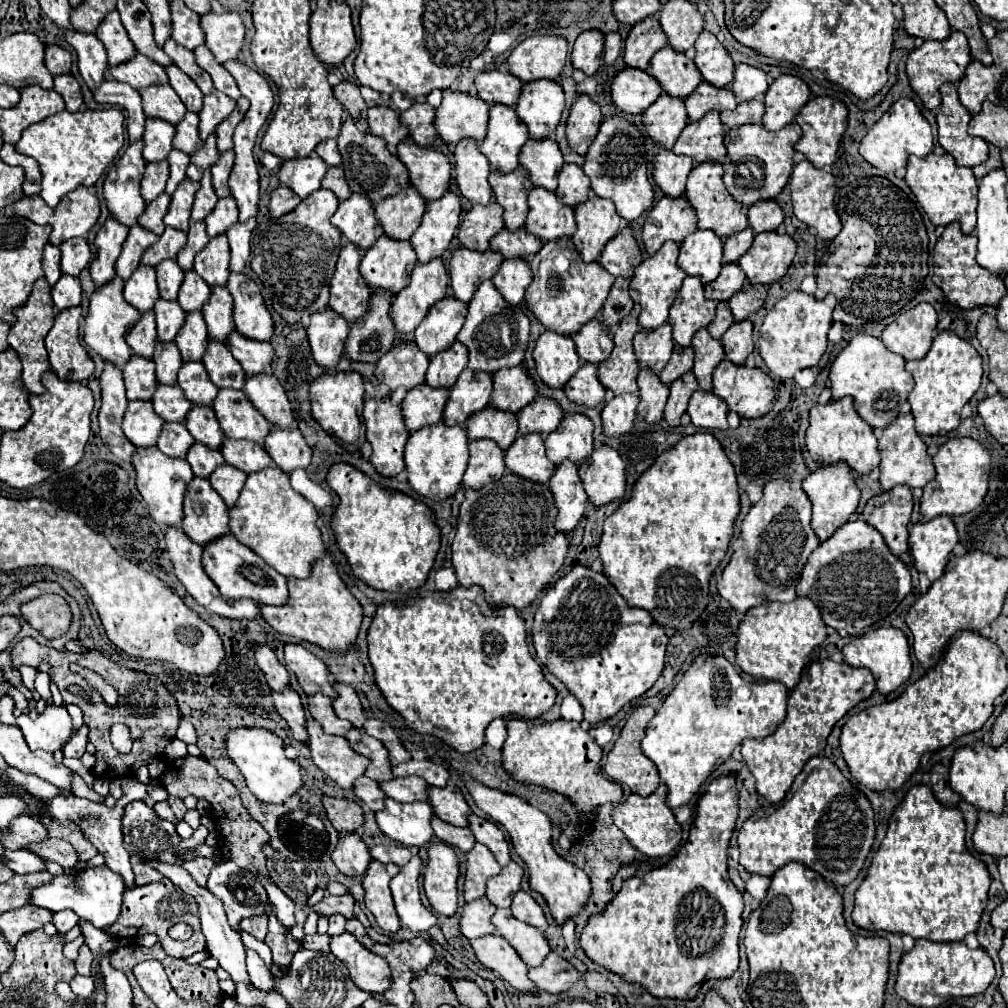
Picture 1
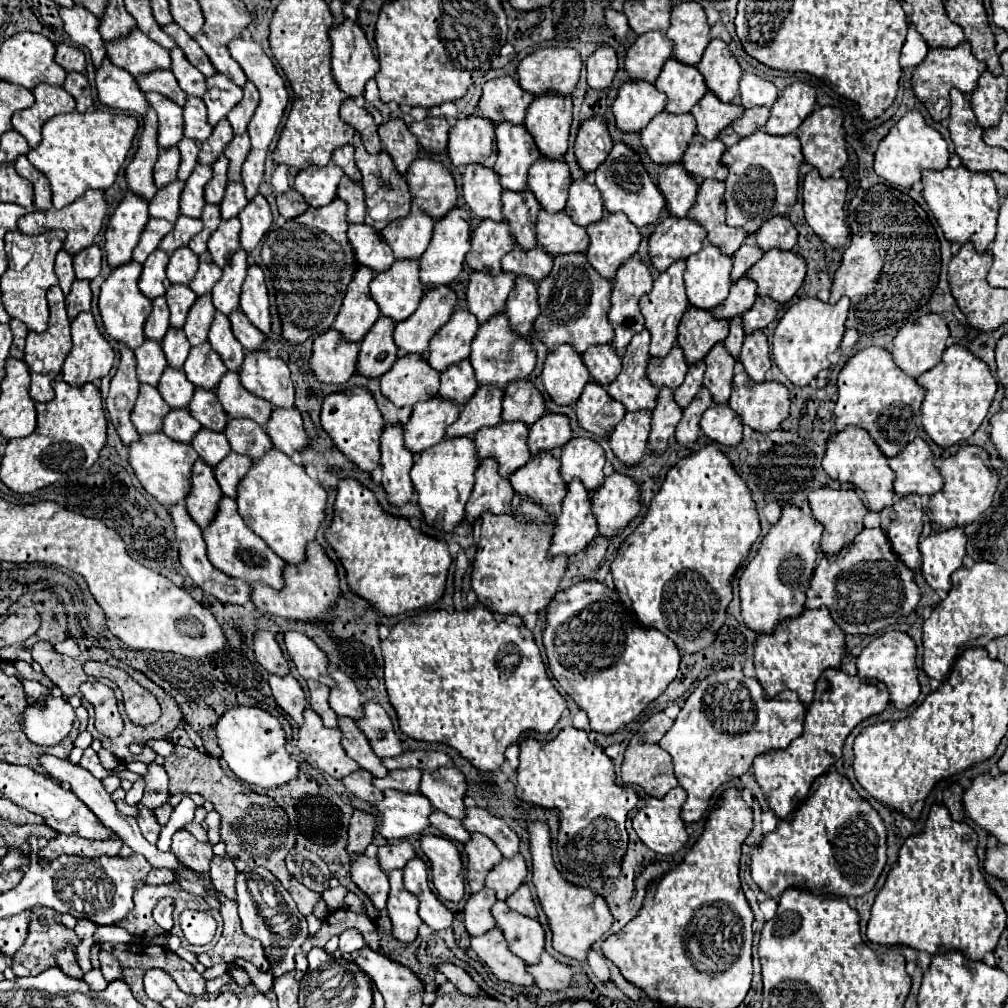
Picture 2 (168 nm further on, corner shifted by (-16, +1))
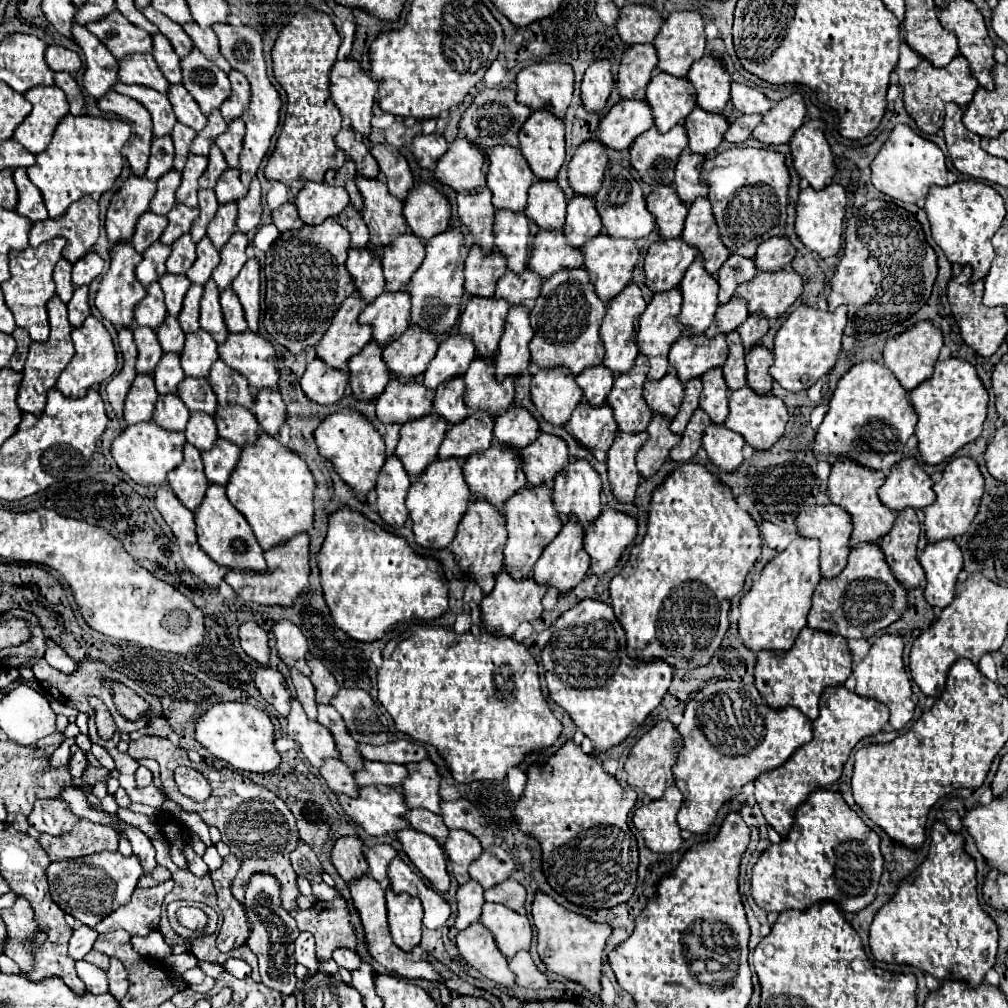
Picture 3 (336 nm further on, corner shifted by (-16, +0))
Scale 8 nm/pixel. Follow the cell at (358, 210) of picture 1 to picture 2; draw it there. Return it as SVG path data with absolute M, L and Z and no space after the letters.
M350 224L348 238L354 246L356 260L376 272L384 272L388 266L392 266L394 256L388 248L386 240L382 238L380 230L368 226L368 224Z

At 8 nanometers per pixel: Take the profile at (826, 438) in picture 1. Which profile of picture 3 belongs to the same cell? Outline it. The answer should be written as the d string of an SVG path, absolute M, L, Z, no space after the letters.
M838 461L830 469L828 477L828 493L830 501L838 507L842 507L850 519L852 519L852 535L848 541L848 547L854 549L860 543L878 543L894 523L894 513L890 509L884 509L878 499L878 489L884 485L884 473L872 473L870 469L860 469L860 465L852 465L852 461Z

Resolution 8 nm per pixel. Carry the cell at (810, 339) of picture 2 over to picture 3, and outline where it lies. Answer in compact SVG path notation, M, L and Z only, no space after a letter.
M800 305L794 313L790 313L774 337L774 365L770 367L772 379L778 381L782 389L798 393L810 389L822 375L828 375L842 349L840 339L846 319L846 307L838 307L834 313L830 313Z

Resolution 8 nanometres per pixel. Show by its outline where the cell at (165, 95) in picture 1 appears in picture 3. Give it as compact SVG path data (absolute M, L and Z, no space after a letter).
M134 53L130 57L120 59L118 79L122 83L134 83L156 89L160 93L168 91L168 81L164 81L164 75L160 73L160 69L156 69L156 61L152 61L150 53Z

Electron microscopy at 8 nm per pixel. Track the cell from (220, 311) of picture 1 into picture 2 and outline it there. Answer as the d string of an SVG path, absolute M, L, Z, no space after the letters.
M238 250L232 260L228 262L228 268L224 268L224 274L216 288L212 290L212 300L218 312L230 316L234 310L240 306L240 294L242 294L242 284L246 278L248 262L246 262L246 252Z

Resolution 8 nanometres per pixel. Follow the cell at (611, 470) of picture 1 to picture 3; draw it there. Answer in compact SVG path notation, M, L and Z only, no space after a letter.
M606 507L584 531L584 551L590 555L590 573L604 575L612 571L634 537L636 521L630 515Z

